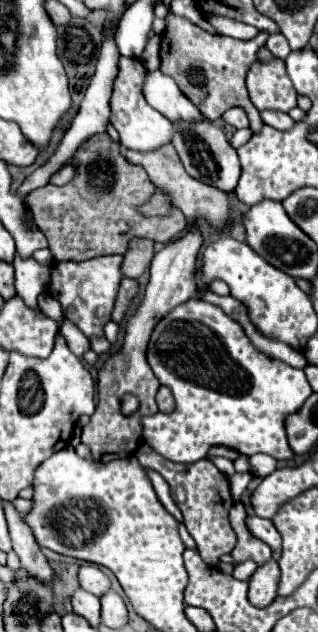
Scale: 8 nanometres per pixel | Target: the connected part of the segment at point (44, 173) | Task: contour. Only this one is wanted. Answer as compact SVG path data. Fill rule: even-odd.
M106 24L106 28L104 28L104 40L102 40L102 46L100 46L100 58L98 58L96 74L92 76L92 82L90 82L90 86L88 86L88 90L86 90L86 96L84 96L84 100L82 100L82 104L80 104L78 114L74 116L74 120L72 120L72 124L70 124L70 128L68 128L62 144L58 146L56 154L54 154L42 168L38 168L36 172L32 172L32 174L24 180L24 184L18 188L18 192L20 192L22 196L26 196L26 194L28 194L30 190L34 190L34 188L40 188L40 186L48 184L48 178L52 176L52 170L56 170L56 166L64 166L64 162L68 162L68 158L70 158L86 140L90 140L92 136L106 134L106 128L108 128L108 124L110 124L112 84L114 84L114 80L116 80L116 76L118 76L118 58L120 58L120 52L118 52L118 46L116 46L116 42L114 42L114 38L112 38L110 28L112 28L112 24Z

